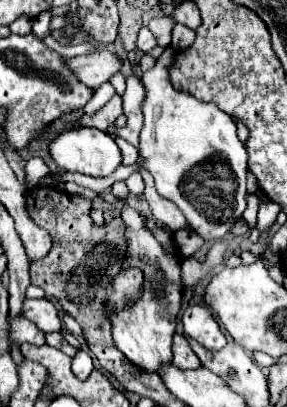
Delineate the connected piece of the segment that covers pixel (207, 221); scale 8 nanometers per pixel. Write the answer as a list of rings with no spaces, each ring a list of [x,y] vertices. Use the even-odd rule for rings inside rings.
[[[167,48],[157,60],[155,68],[141,76],[147,90],[147,98],[141,106],[141,162],[121,165],[111,176],[104,178],[73,172],[53,172],[49,174],[49,178],[55,186],[61,182],[75,182],[81,188],[89,188],[101,194],[109,190],[113,182],[126,180],[131,172],[147,170],[155,180],[157,192],[175,202],[187,218],[189,226],[205,238],[205,244],[211,244],[215,240],[221,240],[233,228],[247,206],[247,150],[245,144],[237,138],[237,126],[229,114],[225,114],[211,102],[199,102],[191,94],[183,94],[171,86],[171,82],[167,80],[167,68],[173,60],[173,54],[173,48]]]

